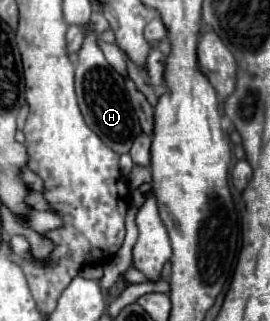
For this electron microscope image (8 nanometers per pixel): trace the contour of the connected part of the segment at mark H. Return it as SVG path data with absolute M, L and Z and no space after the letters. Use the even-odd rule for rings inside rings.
M88 32L76 64L76 98L82 110L86 124L100 136L100 140L112 150L124 154L130 150L134 138L142 132L132 102L128 98L128 90L124 86L124 78L106 62L102 50L98 48L96 32Z

